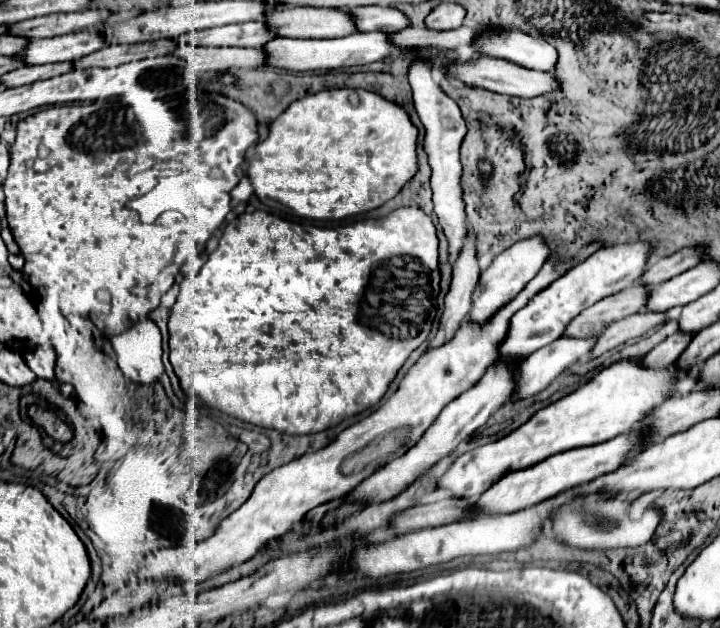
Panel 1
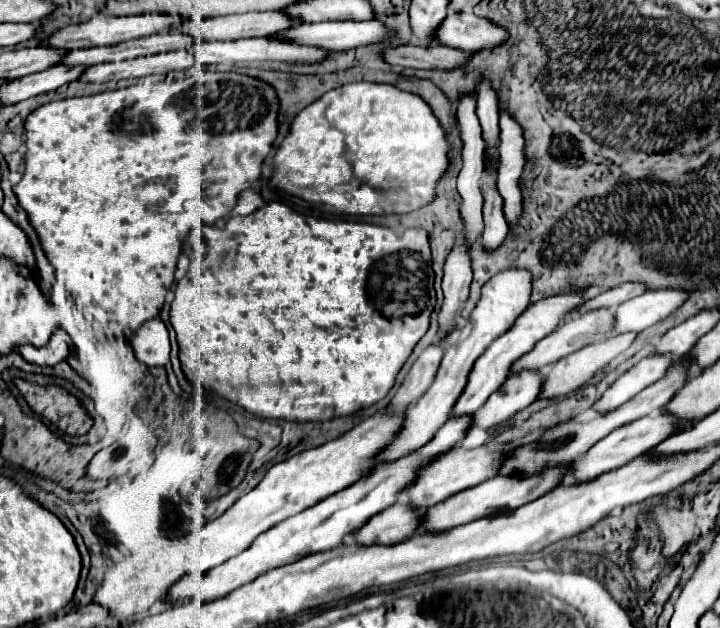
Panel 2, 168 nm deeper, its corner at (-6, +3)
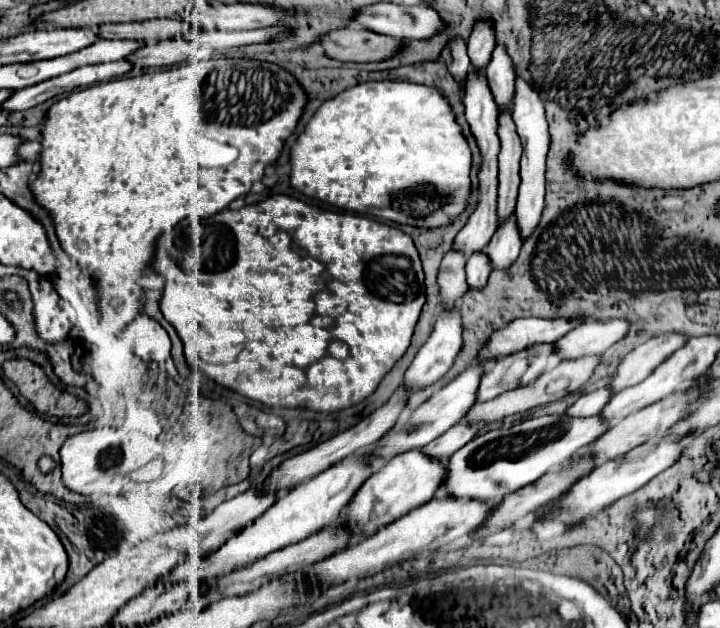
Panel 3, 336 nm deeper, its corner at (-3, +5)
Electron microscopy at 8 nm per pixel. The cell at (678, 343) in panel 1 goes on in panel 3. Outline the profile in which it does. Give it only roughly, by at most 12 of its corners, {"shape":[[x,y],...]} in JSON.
{"shape":[[603,385],[581,395],[567,415],[597,415],[613,397]]}

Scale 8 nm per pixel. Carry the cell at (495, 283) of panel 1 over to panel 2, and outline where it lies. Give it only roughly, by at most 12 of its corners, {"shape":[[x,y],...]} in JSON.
{"shape":[[528,271],[494,275],[432,387],[364,475],[424,447],[476,359],[528,307]]}

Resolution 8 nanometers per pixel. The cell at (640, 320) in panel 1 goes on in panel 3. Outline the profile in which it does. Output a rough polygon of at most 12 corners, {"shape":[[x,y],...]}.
{"shape":[[599,355],[561,361],[533,383],[473,405],[469,423],[559,401],[589,381]]}

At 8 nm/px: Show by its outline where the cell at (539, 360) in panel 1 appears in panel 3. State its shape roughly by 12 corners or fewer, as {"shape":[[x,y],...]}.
{"shape":[[459,421],[425,445],[423,453],[447,459],[467,445],[481,425]]}

